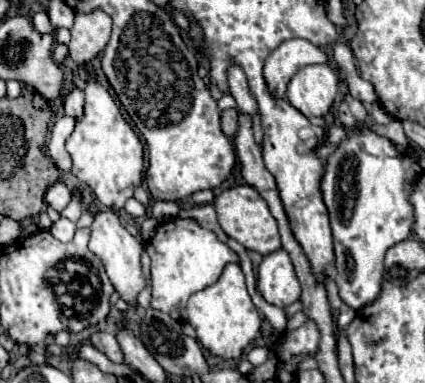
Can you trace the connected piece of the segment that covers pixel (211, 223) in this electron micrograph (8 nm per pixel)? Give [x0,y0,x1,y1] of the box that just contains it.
[179,205,229,243]

